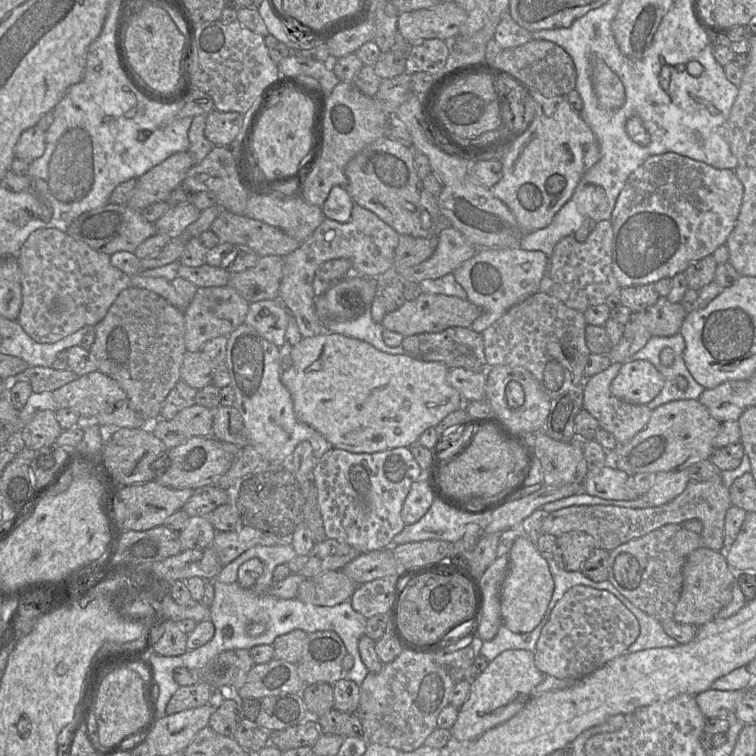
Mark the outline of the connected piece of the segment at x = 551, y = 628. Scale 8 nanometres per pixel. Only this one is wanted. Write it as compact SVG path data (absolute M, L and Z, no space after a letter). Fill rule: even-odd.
M577 585L567 590L563 597L558 600L554 608L552 609L549 620L543 627L540 637L536 644L534 651L534 662L536 667L545 675L552 676L557 679L563 680L579 680L584 676L587 676L594 672L599 667L603 666L610 660L617 656L628 652L628 647L637 639L640 633L640 625L634 614L612 593L607 590L599 590L584 585Z

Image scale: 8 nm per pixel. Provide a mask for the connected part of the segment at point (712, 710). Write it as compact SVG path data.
M712 688L696 695L696 703L706 719L732 718L748 690L720 691Z

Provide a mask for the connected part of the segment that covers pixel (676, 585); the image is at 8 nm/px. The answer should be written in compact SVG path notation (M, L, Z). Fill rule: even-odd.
M667 524L652 532L632 539L609 551L608 579L632 604L660 622L673 619L683 585L683 567L688 555L703 546L700 534L685 529L681 524Z

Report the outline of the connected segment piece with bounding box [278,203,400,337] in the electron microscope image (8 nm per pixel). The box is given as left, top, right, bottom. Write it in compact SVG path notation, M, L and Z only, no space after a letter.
M354 203L347 223L325 218L298 249L282 257L283 276L278 300L295 318L302 337L312 337L324 331L322 320L316 312L318 295L317 270L332 259L345 258L352 263L352 274L370 278L383 278L391 274L394 254L400 235L373 212Z

